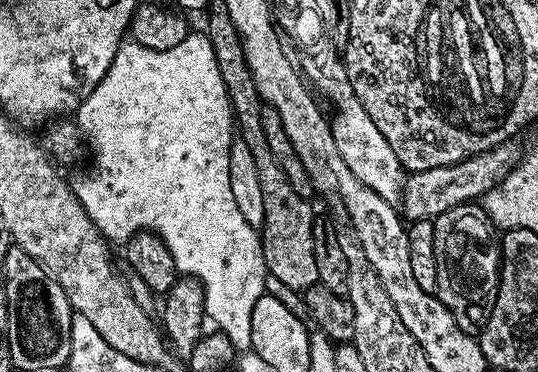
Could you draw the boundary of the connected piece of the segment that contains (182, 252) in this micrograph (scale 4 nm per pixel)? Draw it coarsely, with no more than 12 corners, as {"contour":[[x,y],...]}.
{"contour":[[208,33],[121,45],[75,111],[76,191],[205,289],[238,351],[265,293]]}

